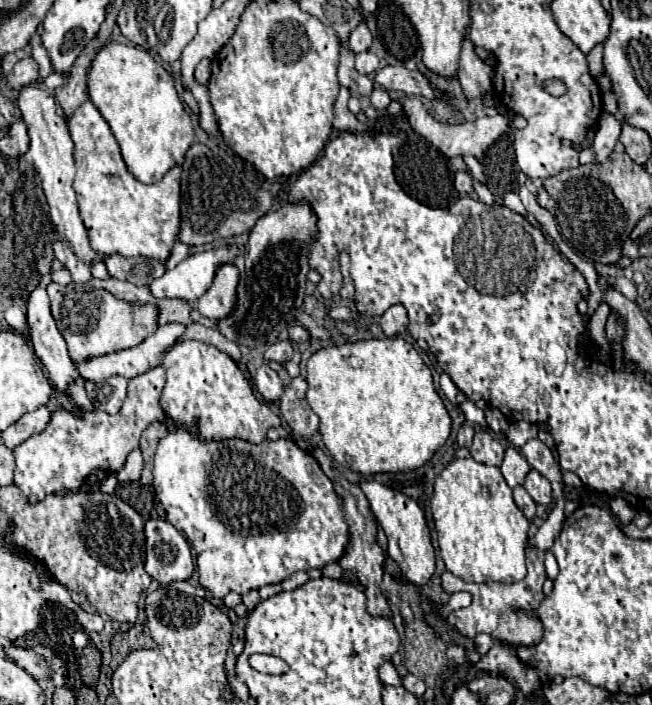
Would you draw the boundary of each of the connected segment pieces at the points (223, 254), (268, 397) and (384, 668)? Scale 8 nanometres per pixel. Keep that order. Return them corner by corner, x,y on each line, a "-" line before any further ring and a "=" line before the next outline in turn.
233,243
233,245
223,245
223,247
213,247
209,251
201,251
201,253
195,253
195,255
189,255
187,259
183,259
175,269
171,271
165,271
163,277
151,281
151,293
155,297
175,297
175,299
185,299
189,303
195,303
213,283
215,279
215,273
221,265
225,263
235,263
235,259
239,255
245,253
245,245
243,243
=
263,365
263,367
257,371
255,385
257,385
257,389
259,389
259,393
263,395
265,401
269,401
269,403
279,403
279,399
281,399
281,395
283,395
283,383
281,383
279,375
277,375
269,365
=
387,661
385,665
381,665
379,677
381,677
383,685
393,685
393,687
401,685
401,677
399,677
399,673
397,673
397,669
395,669
395,665
391,661

